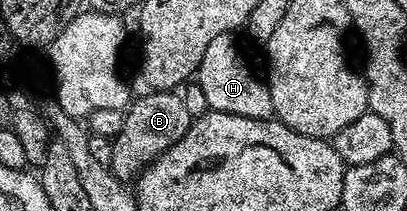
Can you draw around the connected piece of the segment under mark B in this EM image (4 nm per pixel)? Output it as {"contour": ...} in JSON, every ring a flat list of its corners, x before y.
{"contour":[[171,90,149,92,146,98,138,102,136,99,124,111,123,128,119,128,111,140,113,147,108,167,114,176,122,180,136,179,142,170,147,169,160,154,171,149,186,134,189,125,195,121,195,114,189,111,188,104,179,95]]}

